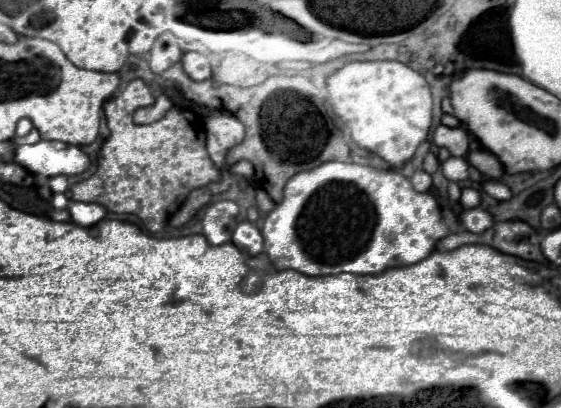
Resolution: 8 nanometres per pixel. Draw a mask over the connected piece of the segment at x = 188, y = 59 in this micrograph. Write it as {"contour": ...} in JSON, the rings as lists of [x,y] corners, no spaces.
{"contour":[[[186,52],[182,56],[182,66],[186,70],[186,74],[192,78],[192,80],[208,80],[212,76],[212,70],[210,70],[210,62],[206,56],[198,54],[198,52]]]}

